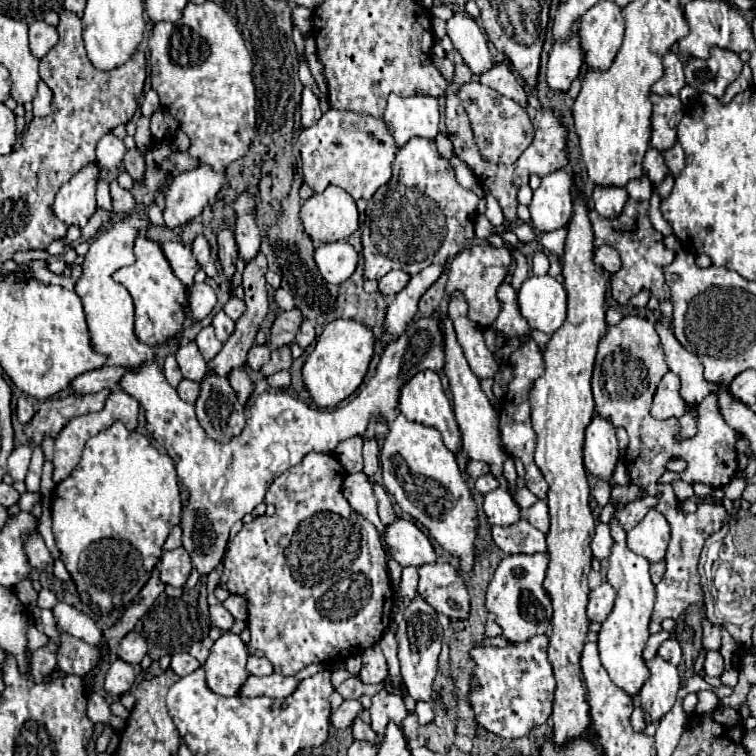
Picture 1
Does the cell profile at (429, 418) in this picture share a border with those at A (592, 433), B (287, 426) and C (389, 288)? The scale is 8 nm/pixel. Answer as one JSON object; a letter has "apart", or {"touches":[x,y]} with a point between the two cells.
{"A":"apart","B":{"touches":[408,382]},"C":"apart"}

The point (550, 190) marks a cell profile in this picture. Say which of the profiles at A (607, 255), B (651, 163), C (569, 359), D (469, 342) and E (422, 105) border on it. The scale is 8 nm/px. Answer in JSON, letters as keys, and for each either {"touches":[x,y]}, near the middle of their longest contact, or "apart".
{"A":"apart","B":"apart","C":{"touches":[572,208]},"D":"apart","E":"apart"}

